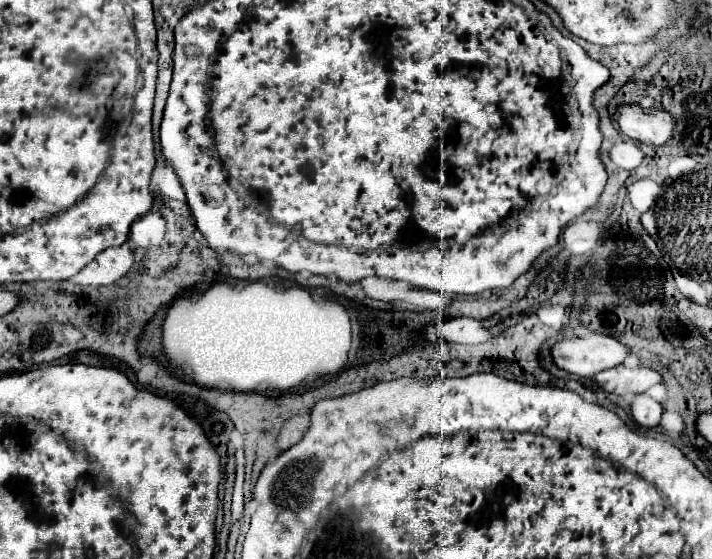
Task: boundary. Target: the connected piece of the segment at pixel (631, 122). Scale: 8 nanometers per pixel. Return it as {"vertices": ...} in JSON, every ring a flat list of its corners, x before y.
{"vertices":[[621,104,617,124,627,138,637,142,651,142,655,146,665,144,673,128,669,112,647,110,639,104]]}

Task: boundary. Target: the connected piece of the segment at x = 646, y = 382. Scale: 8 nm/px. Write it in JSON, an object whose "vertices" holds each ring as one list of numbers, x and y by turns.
{"vertices":[[615,366,605,372,599,372,593,376,593,380,609,394,617,396,633,396,639,392,645,392,653,384,661,382,661,376,653,372,651,368,627,368,627,366]]}

